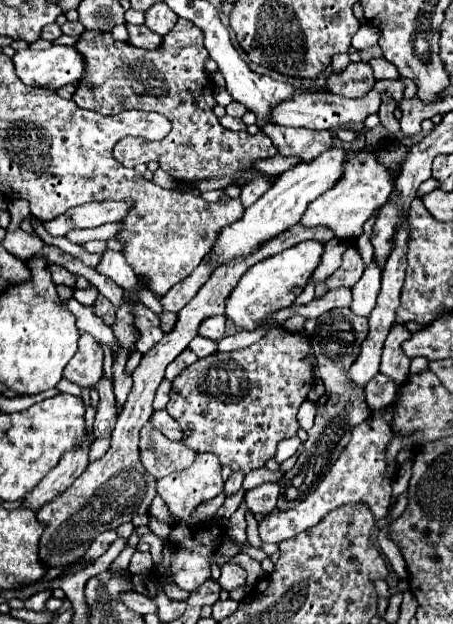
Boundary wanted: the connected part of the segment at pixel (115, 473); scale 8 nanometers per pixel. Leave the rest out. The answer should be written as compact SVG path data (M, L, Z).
M296 223L286 233L282 233L278 239L274 237L274 241L268 241L266 245L262 245L262 249L254 253L254 257L248 257L246 261L238 261L238 265L226 265L226 269L218 269L218 273L210 275L210 279L200 287L196 297L178 313L178 321L174 329L166 333L162 341L158 341L148 353L142 355L140 365L132 373L134 387L122 411L118 413L118 423L116 423L116 429L112 431L108 453L102 459L90 463L86 471L66 489L66 493L62 493L62 497L56 497L54 501L50 501L50 505L44 505L42 511L36 513L38 521L44 525L44 533L40 537L40 547L38 547L38 557L46 567L66 567L66 565L76 563L78 559L82 559L90 543L100 533L130 521L134 515L148 513L150 503L152 503L152 477L150 473L146 473L138 457L138 433L148 423L150 413L154 411L152 401L154 401L156 387L164 379L164 369L168 367L168 363L172 363L188 347L188 343L198 335L200 323L208 317L222 315L224 301L230 295L230 289L234 289L234 283L238 283L238 279L242 277L242 273L254 263L270 255L276 255L288 247L294 247L302 241L314 239L314 241L326 243L332 237L334 233L330 233L330 229L318 229L318 227L306 229L300 223Z

